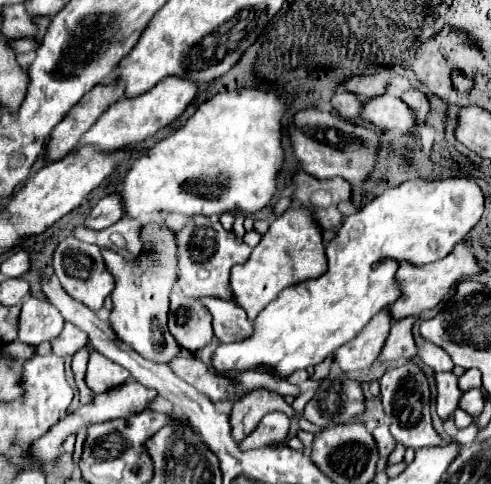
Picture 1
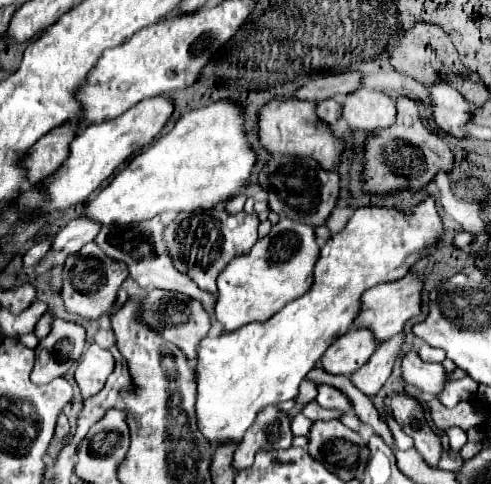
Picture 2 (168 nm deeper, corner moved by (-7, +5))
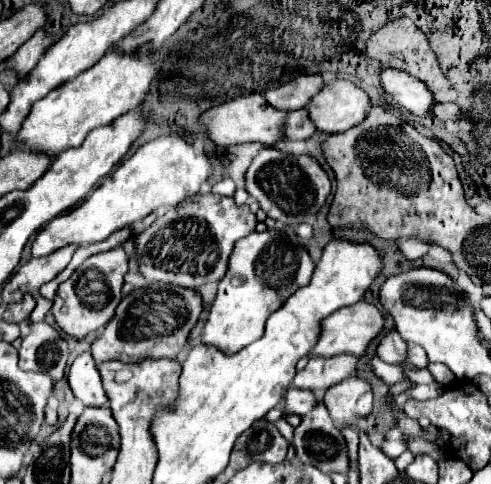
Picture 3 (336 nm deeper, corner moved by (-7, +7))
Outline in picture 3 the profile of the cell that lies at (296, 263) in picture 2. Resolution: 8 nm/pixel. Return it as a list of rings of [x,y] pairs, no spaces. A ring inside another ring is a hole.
[[[275,230],[253,232],[239,240],[229,260],[229,270],[219,282],[217,296],[211,304],[207,324],[203,328],[203,344],[215,346],[223,354],[235,354],[247,344],[263,336],[263,328],[271,312],[279,310],[283,302],[301,286],[307,286],[313,274],[313,262],[305,248],[293,248]]]

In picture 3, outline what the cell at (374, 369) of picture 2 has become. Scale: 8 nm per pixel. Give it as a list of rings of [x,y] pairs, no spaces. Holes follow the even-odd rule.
[[[349,376],[325,392],[325,406],[331,414],[335,428],[351,426],[357,416],[367,416],[373,408],[371,386],[363,378]]]

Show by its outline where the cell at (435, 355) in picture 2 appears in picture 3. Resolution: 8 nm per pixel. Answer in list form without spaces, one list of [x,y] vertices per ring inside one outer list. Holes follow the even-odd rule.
[[[409,344],[409,348],[407,348],[407,362],[411,362],[417,368],[425,368],[427,366],[427,354],[423,352],[423,348]]]

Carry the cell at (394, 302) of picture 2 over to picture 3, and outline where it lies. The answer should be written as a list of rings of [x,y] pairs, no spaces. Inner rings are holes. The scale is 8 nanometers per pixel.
[[[361,300],[357,304],[351,304],[347,308],[341,308],[341,312],[331,314],[327,320],[321,322],[321,334],[309,356],[321,356],[321,358],[331,358],[337,354],[353,354],[353,356],[363,356],[367,344],[383,330],[383,318],[379,310]]]

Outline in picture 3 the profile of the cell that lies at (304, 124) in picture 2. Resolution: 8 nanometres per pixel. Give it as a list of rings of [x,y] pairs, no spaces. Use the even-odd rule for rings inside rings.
[[[247,94],[247,96],[237,96],[233,100],[227,100],[223,104],[217,104],[205,110],[199,116],[199,120],[201,120],[201,126],[205,128],[205,134],[217,146],[237,146],[245,142],[261,142],[261,144],[271,146],[281,136],[281,126],[283,126],[285,116],[287,112],[275,112],[263,100],[261,94]]]

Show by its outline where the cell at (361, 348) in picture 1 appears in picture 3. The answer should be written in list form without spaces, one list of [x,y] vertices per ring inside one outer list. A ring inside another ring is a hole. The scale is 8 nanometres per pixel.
[[[355,356],[311,358],[309,364],[295,374],[291,384],[295,388],[315,390],[315,394],[323,394],[327,388],[349,378],[355,372],[355,364],[357,364]]]

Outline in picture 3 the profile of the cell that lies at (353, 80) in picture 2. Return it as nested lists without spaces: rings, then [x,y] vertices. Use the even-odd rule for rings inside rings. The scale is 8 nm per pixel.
[[[301,74],[289,82],[281,84],[279,88],[271,88],[271,90],[263,92],[263,98],[275,110],[291,112],[291,110],[305,108],[307,100],[311,100],[311,96],[315,96],[315,92],[319,92],[319,86],[323,86],[321,76]]]

